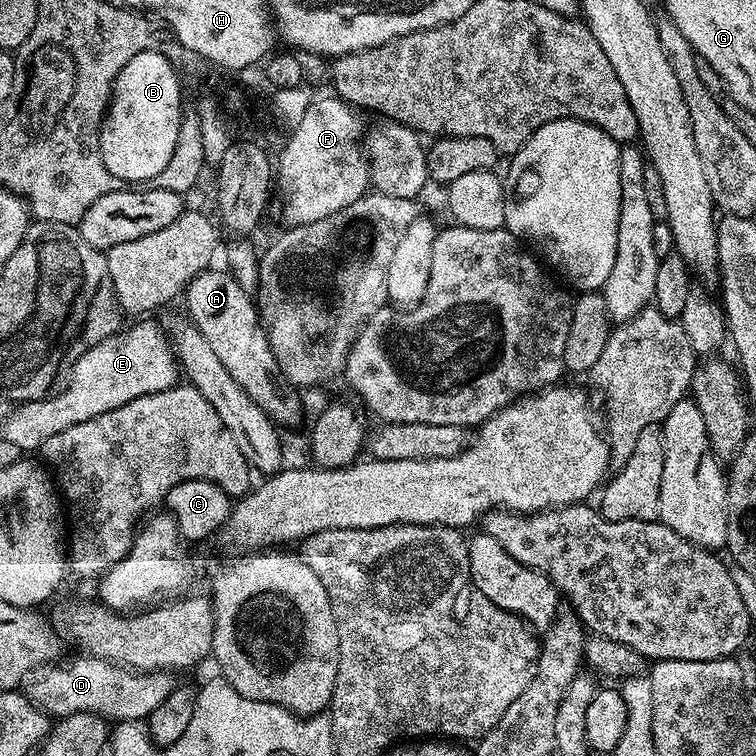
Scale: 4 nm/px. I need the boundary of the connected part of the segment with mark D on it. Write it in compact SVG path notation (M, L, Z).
M87 654L77 655L77 660L68 660L65 664L53 662L37 671L35 675L27 681L26 695L37 708L48 713L52 718L63 718L66 716L78 716L87 714L90 716L103 716L109 722L119 722L121 720L134 720L137 722L147 721L148 716L178 686L171 671L167 672L138 672L131 668L125 668L118 664L112 664L109 660L99 660L97 656Z

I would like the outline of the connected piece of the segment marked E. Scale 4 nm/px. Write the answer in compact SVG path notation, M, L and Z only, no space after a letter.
M152 318L141 320L144 320L141 324L125 327L98 346L79 353L68 376L68 388L49 394L43 400L17 403L2 421L2 439L18 446L21 453L32 454L28 452L43 449L46 438L54 438L54 434L62 434L62 430L78 426L78 422L98 418L118 406L134 402L134 398L175 388L182 372L169 333L163 332Z

